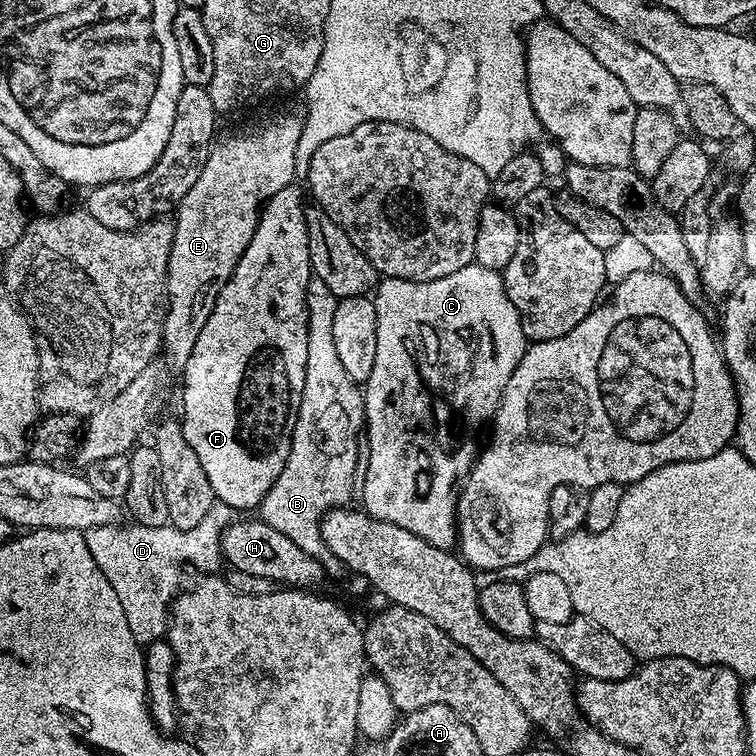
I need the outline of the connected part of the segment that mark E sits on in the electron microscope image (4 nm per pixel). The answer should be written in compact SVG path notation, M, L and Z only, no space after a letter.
M303 115L276 116L265 124L256 124L253 128L246 129L245 132L232 132L225 140L217 139L206 158L205 169L202 174L198 174L198 182L191 186L178 203L178 211L174 216L174 242L170 246L166 278L168 302L164 308L162 326L162 360L164 356L163 363L168 363L176 374L183 373L190 358L190 350L194 350L194 342L198 342L198 334L202 334L202 326L206 326L206 318L210 318L214 310L220 288L232 277L246 246L250 246L250 238L254 238L254 230L260 221L260 209L270 197L278 194L278 190L297 179L294 150L296 143L302 138L303 129Z

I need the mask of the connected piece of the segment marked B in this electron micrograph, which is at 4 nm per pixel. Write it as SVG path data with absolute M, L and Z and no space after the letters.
M309 280L306 294L306 382L292 431L290 456L286 458L286 466L282 466L282 474L278 474L278 482L270 486L266 498L258 506L259 519L274 526L274 530L282 530L286 538L298 542L306 554L321 562L327 561L330 553L324 544L320 523L324 521L324 513L353 503L358 465L362 460L362 433L365 431L361 385L347 377L334 347L337 299L320 280Z

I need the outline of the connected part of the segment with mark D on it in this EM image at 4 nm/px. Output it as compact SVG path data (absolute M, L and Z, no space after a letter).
M217 501L198 526L190 530L178 530L172 525L142 527L137 524L107 524L90 527L83 532L86 546L94 562L114 589L118 602L125 611L130 632L142 646L152 644L167 633L171 603L182 588L182 566L190 564L202 574L212 574L222 566L221 534L232 523L234 510L228 504Z

